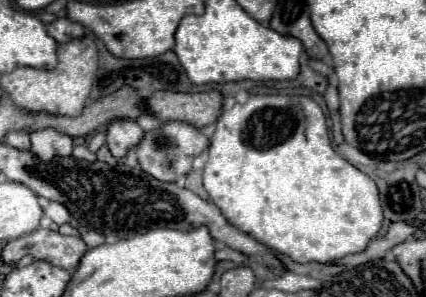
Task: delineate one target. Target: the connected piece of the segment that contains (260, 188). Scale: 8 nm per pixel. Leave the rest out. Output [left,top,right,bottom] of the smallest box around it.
[203,95,383,263]

